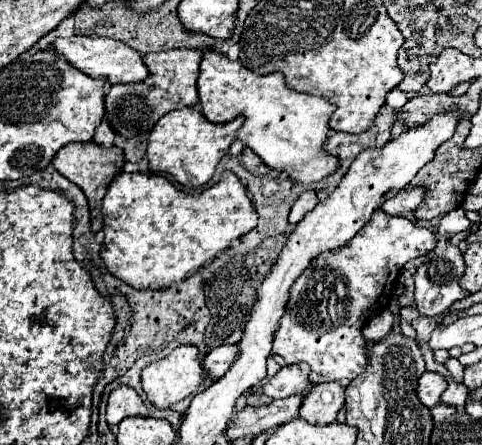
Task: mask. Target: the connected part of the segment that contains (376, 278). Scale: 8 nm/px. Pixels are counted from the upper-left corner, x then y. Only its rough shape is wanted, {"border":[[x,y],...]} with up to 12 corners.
{"border":[[377,209],[297,277],[273,353],[365,371],[361,333],[435,235]]}

